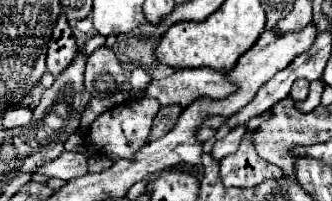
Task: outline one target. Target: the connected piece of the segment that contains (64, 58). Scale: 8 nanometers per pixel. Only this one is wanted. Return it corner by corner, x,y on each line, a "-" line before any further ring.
60,16
54,32
52,32
52,40
48,44
48,72
56,78
60,72
64,72
70,66
70,60
74,60
74,54
78,54
78,46
76,46
76,38
72,34
72,28
66,22
66,16

